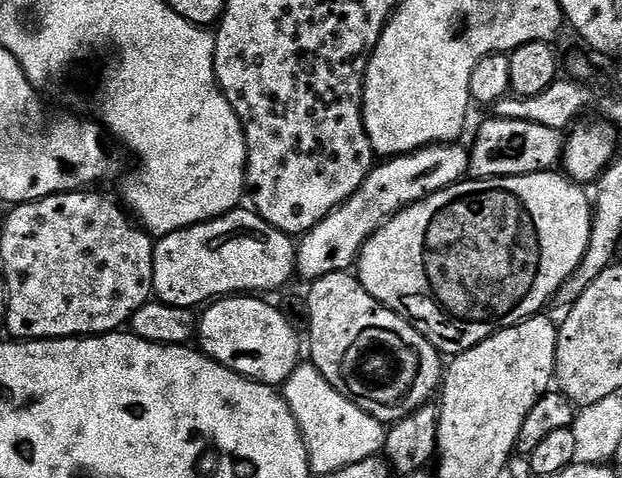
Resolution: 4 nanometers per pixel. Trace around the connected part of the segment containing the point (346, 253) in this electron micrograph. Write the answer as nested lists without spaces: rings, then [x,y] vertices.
[[[439,144],[426,146],[422,150],[414,150],[410,154],[400,154],[396,158],[388,158],[379,161],[371,170],[370,175],[360,184],[360,188],[343,206],[337,206],[327,218],[320,220],[306,234],[301,235],[297,243],[297,277],[306,278],[307,283],[315,282],[329,274],[340,274],[349,271],[358,261],[358,254],[363,244],[369,240],[380,227],[392,217],[399,214],[404,206],[410,206],[425,198],[427,194],[435,194],[444,188],[454,185],[455,182],[463,181],[467,177],[470,166],[469,149],[462,144]]]

